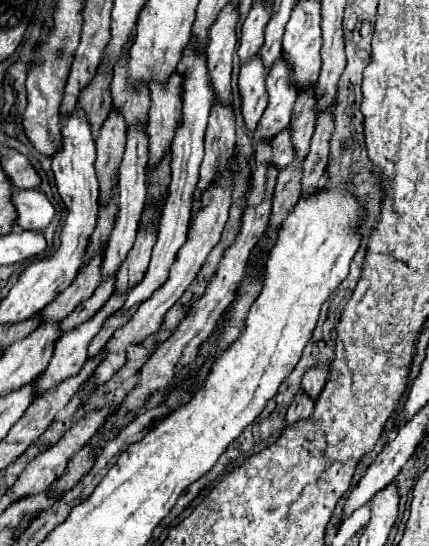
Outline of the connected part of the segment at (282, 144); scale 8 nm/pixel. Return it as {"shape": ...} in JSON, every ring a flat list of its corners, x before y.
{"shape":[[286,128,282,134,278,134,278,138,272,140,272,164,276,170,282,170,292,164,292,158,294,150,290,142,290,130]]}

